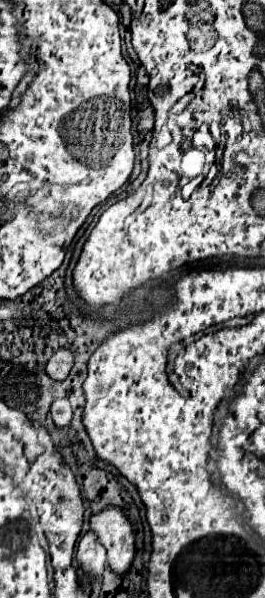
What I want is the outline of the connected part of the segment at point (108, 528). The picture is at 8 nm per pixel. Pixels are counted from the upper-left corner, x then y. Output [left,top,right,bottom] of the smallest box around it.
[91,506,135,576]

